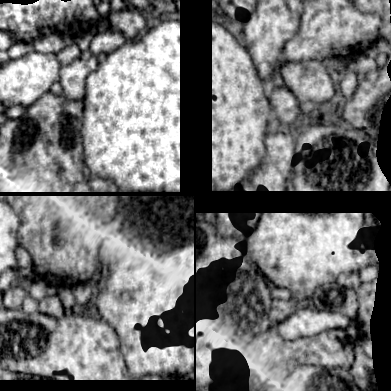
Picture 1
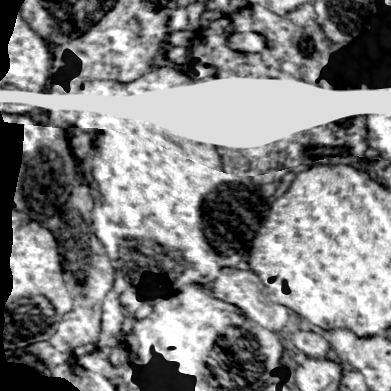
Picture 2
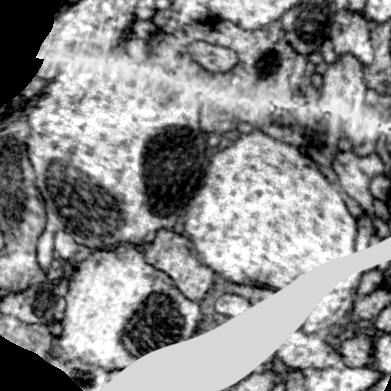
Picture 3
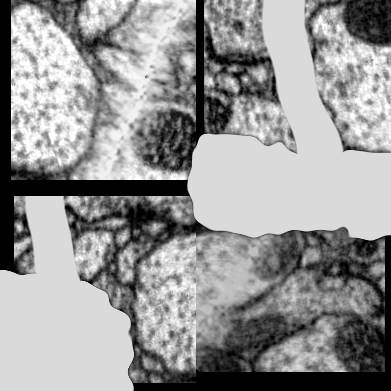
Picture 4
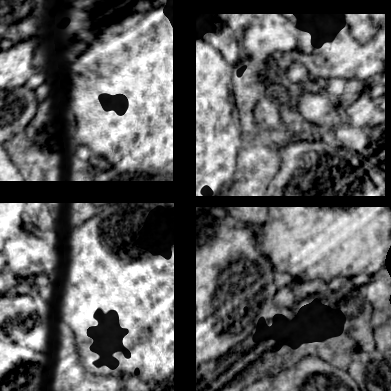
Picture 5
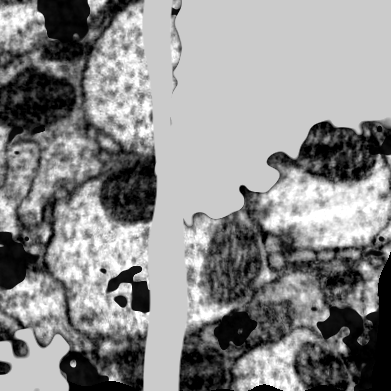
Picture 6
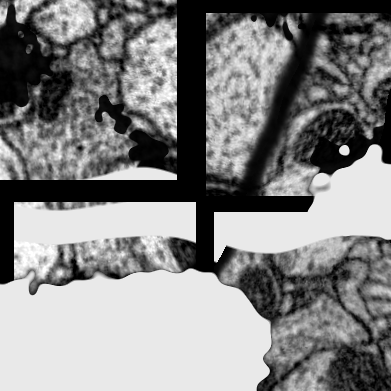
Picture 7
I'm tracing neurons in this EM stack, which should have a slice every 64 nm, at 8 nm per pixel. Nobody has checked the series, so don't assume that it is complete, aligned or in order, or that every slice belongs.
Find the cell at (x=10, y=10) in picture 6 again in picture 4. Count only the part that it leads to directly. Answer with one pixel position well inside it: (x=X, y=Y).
(x=87, y=253)

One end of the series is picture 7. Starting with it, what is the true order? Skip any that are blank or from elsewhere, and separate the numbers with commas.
7, 4, 1, 2, 3, 5, 6

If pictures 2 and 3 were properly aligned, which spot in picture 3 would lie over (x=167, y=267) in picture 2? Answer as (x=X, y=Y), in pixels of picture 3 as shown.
(x=103, y=216)

